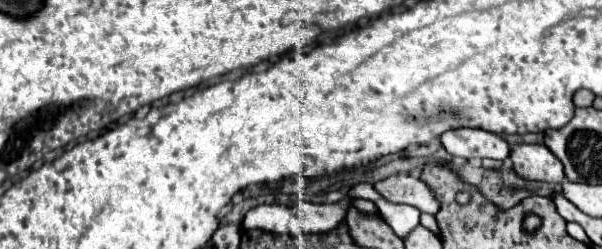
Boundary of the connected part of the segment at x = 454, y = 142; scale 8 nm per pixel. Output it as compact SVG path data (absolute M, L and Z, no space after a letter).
M458 128L446 132L442 136L442 144L448 154L464 160L472 158L494 158L506 160L510 156L510 146L498 134L486 130L472 130L472 128Z

